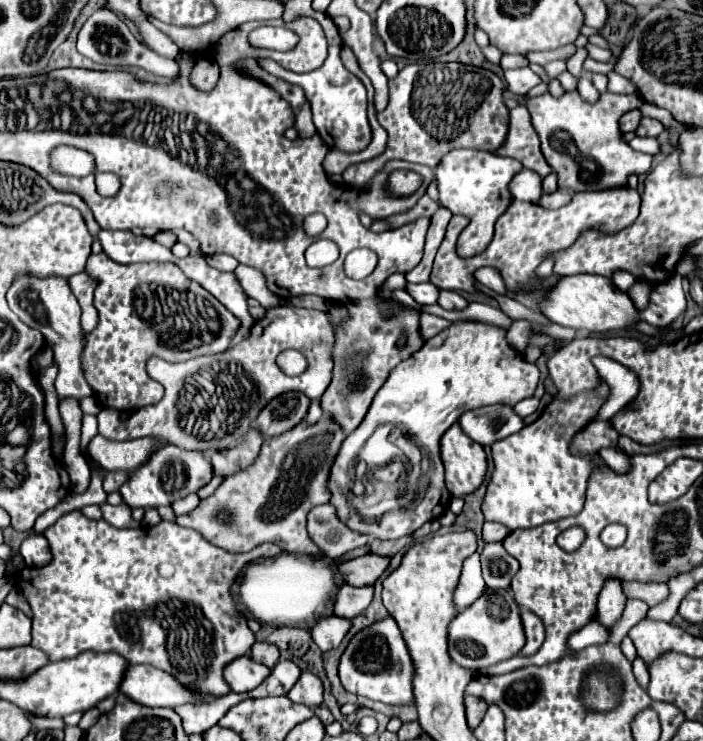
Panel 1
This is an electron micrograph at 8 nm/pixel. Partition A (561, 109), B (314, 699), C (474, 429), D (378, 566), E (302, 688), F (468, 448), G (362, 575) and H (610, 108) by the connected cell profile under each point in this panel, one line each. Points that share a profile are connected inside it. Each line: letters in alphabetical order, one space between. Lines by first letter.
A H
B E
C
D G
F

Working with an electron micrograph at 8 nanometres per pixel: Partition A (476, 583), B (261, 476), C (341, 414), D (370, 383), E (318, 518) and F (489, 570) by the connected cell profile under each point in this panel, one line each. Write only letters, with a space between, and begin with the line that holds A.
A
B
C D
E
F

